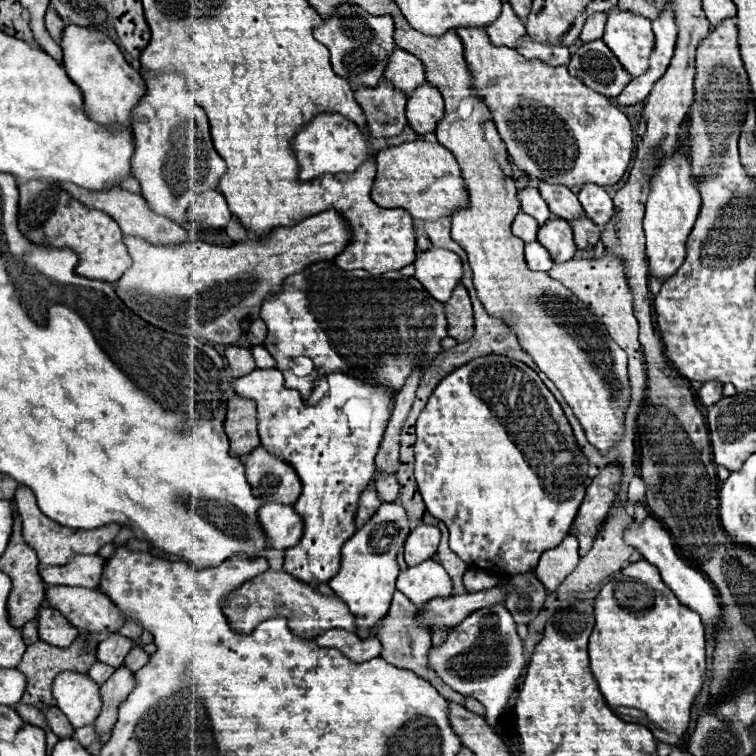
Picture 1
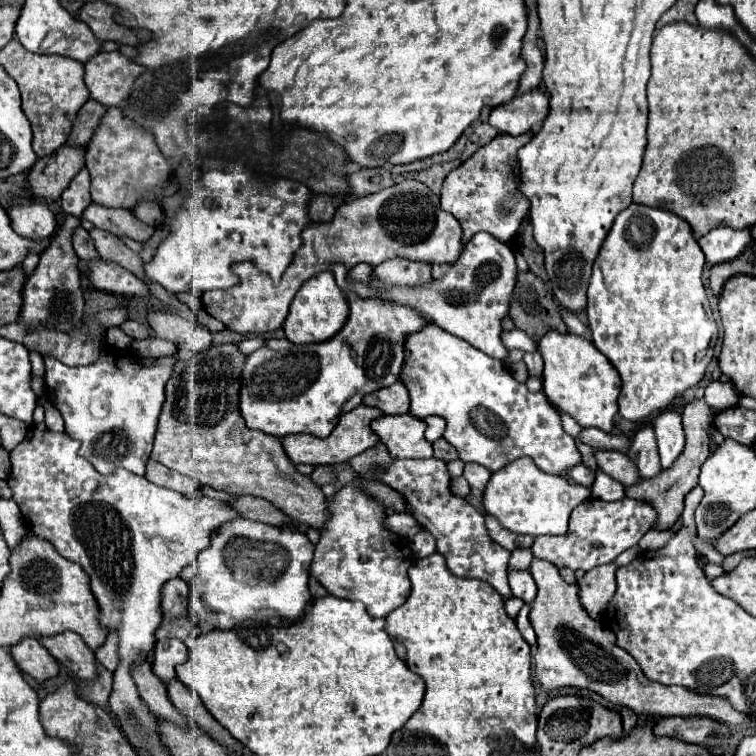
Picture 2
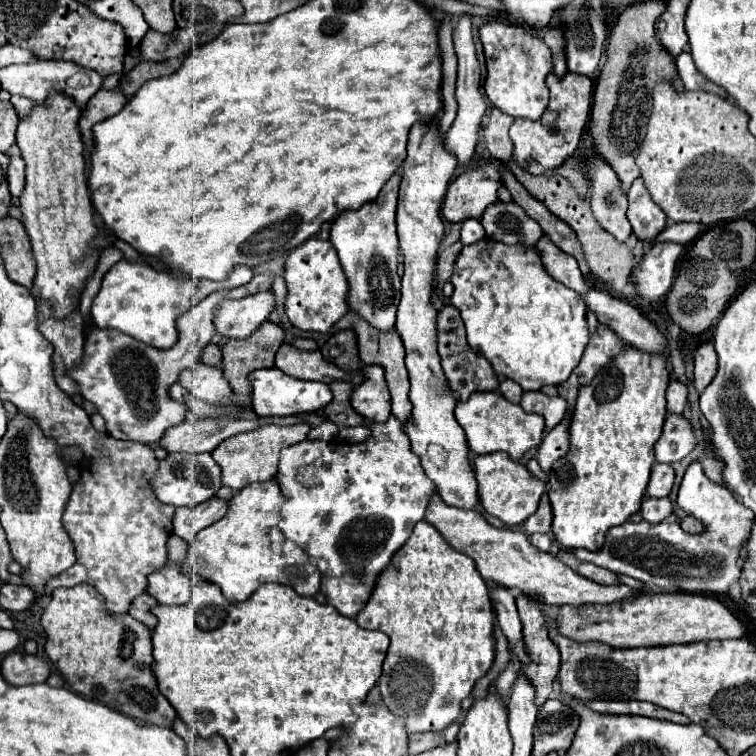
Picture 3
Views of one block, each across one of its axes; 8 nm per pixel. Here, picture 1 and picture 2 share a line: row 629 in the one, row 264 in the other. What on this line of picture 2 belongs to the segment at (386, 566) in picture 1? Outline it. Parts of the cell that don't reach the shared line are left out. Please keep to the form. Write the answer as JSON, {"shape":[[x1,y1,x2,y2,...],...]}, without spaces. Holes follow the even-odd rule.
{"shape":[[356,264,349,272,348,279,350,282,371,283,374,278,374,268,370,264]]}

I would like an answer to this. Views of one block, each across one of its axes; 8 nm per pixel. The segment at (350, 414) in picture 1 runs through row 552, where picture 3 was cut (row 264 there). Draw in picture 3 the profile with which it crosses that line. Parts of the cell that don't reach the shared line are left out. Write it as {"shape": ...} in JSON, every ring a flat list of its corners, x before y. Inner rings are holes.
{"shape":[[310,238,302,246,290,250,290,254,286,256,284,280,288,288,284,312,290,324,298,330,326,334,348,312,348,282,336,256,336,250,330,242]]}

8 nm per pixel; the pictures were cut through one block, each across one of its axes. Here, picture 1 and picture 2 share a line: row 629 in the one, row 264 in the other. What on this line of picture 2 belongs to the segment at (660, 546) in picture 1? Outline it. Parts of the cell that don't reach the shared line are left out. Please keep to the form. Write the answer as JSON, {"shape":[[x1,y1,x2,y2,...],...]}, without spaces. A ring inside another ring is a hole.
{"shape":[[714,228,698,240,710,266,736,258,750,242,752,242,750,230,734,228]]}

